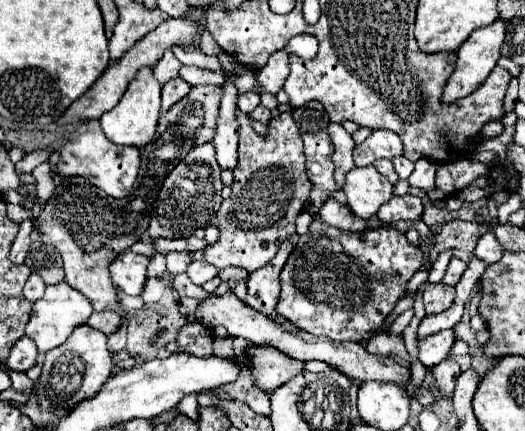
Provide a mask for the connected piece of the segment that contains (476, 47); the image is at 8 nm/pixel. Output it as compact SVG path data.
M497 19L497 21L493 21L493 25L487 25L485 29L477 29L477 33L473 33L473 37L469 37L469 41L465 41L465 45L461 45L461 49L457 51L459 57L455 63L455 71L445 85L445 93L443 93L445 103L471 95L487 79L491 69L497 65L497 59L501 57L501 45L505 41L507 25L509 23L505 19Z

